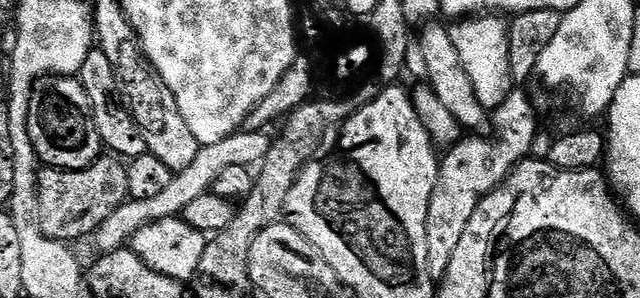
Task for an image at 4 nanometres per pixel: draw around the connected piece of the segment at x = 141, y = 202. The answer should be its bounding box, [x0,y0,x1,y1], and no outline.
[95,130,271,254]

